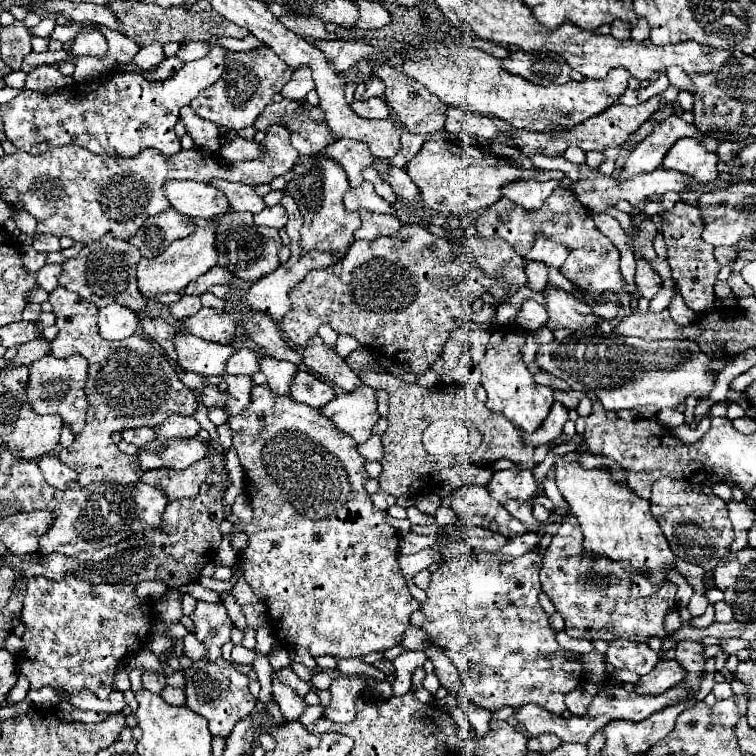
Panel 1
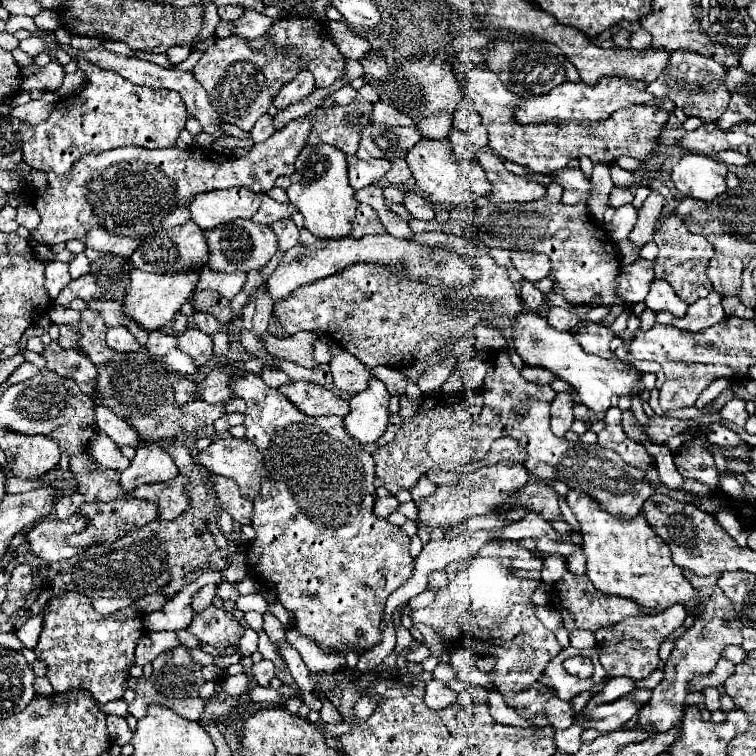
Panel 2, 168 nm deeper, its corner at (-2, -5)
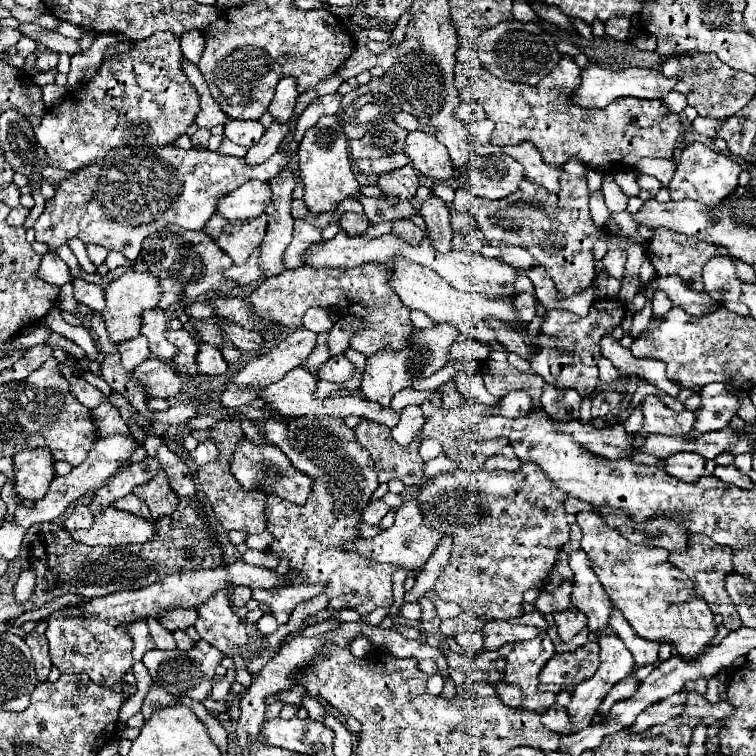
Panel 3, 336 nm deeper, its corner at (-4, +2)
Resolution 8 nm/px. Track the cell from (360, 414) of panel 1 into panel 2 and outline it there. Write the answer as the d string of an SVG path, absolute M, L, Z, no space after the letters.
M376 377L368 381L368 387L356 393L350 401L352 413L344 417L346 431L360 443L374 443L384 435L388 425L388 391Z

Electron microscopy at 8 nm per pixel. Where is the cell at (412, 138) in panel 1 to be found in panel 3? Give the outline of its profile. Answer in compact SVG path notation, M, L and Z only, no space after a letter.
M406 164L404 168L398 168L396 172L384 172L378 178L378 186L382 188L384 196L396 194L402 200L410 200L418 188L416 170L412 164Z

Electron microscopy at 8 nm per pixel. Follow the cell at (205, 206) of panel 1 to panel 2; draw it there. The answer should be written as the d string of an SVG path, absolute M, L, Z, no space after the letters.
M246 187L226 189L226 191L210 191L196 195L190 203L192 221L200 229L212 229L232 219L252 219L260 207L260 199L254 191Z

